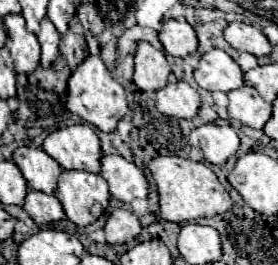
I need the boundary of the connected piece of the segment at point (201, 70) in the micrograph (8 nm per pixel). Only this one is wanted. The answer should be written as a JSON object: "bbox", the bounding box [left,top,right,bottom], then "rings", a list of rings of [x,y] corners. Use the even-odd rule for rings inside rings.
{"bbox":[195,49,243,91],"rings":[[[211,49],[199,59],[195,81],[207,91],[233,91],[243,85],[241,67],[221,49]]]}

